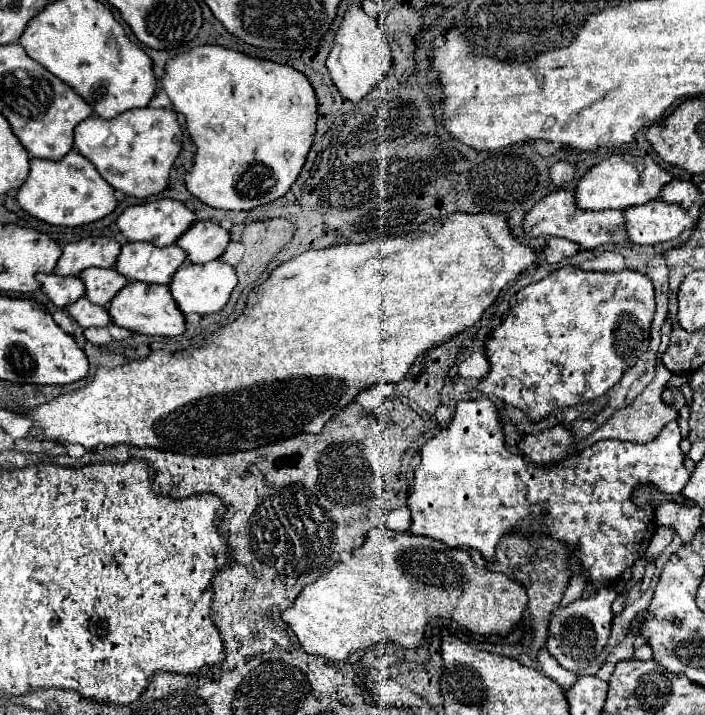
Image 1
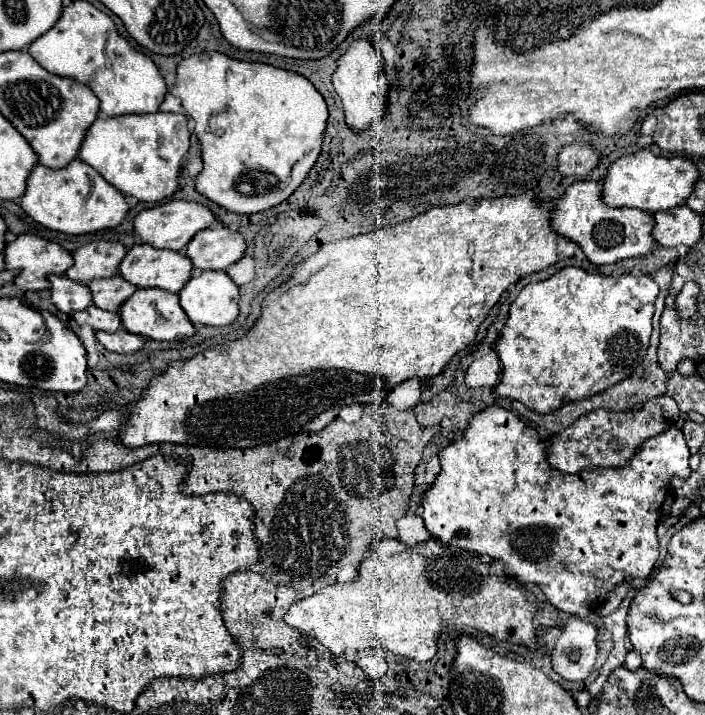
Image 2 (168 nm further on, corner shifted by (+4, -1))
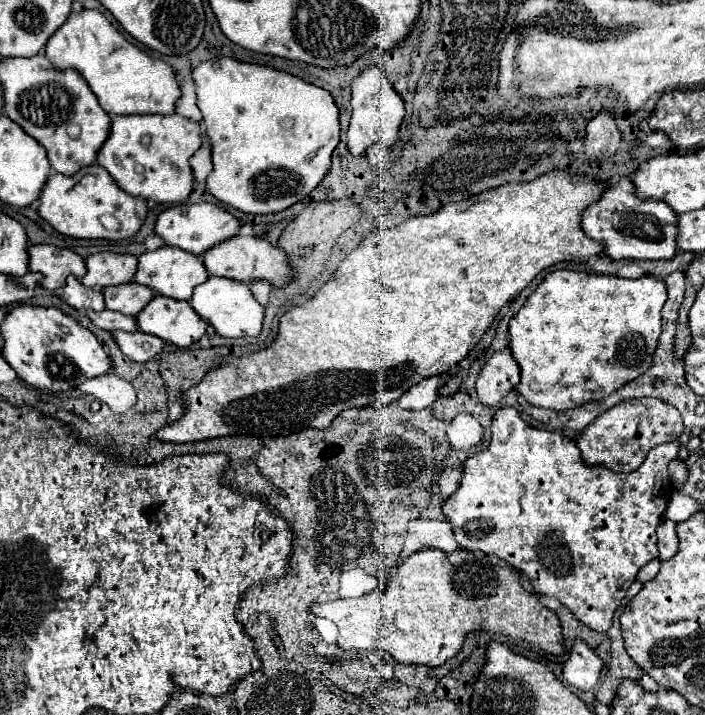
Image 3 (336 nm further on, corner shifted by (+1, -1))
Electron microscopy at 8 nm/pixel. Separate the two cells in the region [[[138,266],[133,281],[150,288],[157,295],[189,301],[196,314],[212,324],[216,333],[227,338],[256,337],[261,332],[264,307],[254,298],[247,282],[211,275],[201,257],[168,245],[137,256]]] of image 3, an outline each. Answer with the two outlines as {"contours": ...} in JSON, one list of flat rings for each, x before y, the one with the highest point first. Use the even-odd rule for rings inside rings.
{"contours":[[[168,245,154,251,145,251,137,256,138,266,133,281,150,288,157,295,167,296,173,300,190,301,194,287,206,282,208,273,201,257]],[[210,275,206,282,194,287,189,303,196,314,206,321,207,325,212,324,216,333,223,337,256,337,263,327,265,309,254,298,247,282]]]}

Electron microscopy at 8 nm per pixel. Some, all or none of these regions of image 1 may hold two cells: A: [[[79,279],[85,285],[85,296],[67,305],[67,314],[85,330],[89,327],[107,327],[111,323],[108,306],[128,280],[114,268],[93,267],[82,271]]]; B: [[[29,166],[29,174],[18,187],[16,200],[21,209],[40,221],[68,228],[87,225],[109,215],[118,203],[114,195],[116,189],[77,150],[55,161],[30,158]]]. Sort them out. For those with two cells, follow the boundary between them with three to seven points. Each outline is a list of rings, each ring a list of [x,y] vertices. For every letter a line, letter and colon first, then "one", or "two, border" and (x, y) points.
A: two, border (84, 296), (95, 304), (107, 308)
B: one

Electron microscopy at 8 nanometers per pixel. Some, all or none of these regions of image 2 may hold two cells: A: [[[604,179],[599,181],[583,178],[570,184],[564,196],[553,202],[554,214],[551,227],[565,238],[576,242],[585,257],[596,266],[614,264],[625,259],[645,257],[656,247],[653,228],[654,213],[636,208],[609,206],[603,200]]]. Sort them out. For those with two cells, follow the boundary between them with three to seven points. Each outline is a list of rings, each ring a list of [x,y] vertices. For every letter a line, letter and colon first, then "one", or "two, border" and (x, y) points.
A: one

